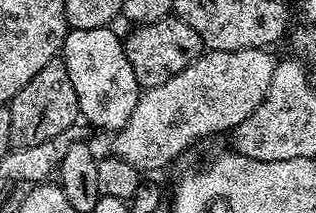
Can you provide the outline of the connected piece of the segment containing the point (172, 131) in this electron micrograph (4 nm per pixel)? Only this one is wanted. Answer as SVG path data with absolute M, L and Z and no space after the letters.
M266 49L206 51L196 59L196 63L184 67L180 75L172 75L168 83L145 90L136 103L136 111L132 111L132 119L128 119L128 123L124 123L124 127L113 134L113 156L128 159L128 163L132 163L132 167L139 171L162 169L169 161L176 160L193 141L210 137L213 133L229 134L240 123L244 123L244 119L248 119L248 115L252 115L252 111L256 111L256 107L260 107L268 95L270 85L274 82L276 64L275 58L270 58L268 54Z

